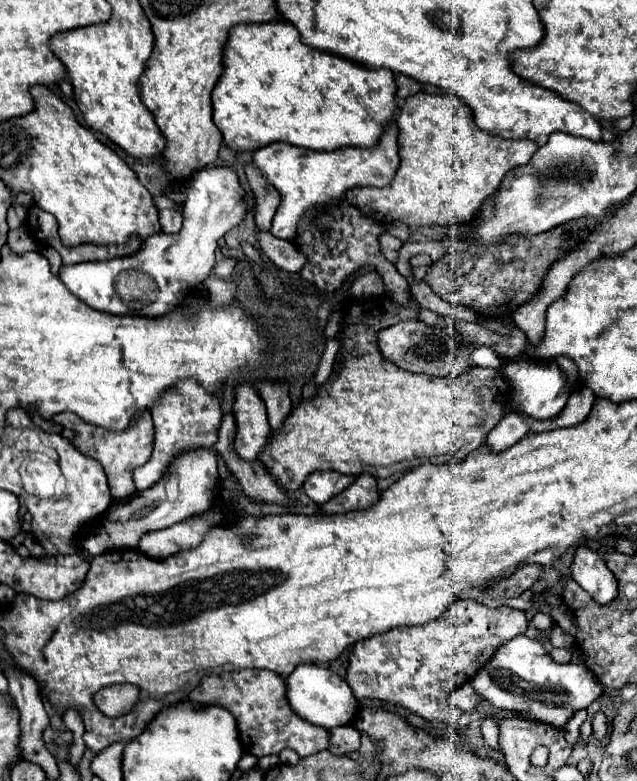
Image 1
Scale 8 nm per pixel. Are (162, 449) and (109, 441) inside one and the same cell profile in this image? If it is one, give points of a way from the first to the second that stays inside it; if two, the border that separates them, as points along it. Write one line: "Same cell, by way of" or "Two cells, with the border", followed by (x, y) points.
Two cells, with the border (138, 491), (133, 480), (133, 472), (143, 466), (143, 464), (146, 464), (153, 453), (154, 424), (151, 411)

